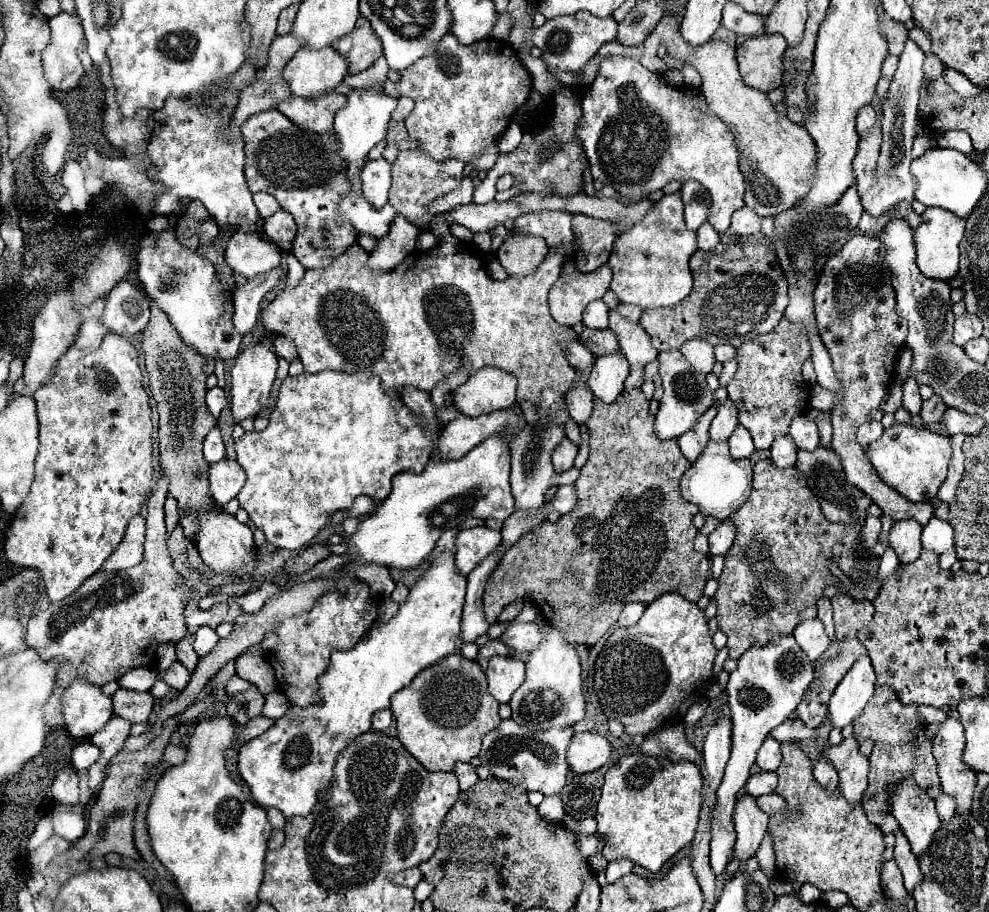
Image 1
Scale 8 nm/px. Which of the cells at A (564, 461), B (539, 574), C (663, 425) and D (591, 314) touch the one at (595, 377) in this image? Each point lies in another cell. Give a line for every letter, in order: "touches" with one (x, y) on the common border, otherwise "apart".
A: apart
B: touches (611, 401)
C: apart
D: apart

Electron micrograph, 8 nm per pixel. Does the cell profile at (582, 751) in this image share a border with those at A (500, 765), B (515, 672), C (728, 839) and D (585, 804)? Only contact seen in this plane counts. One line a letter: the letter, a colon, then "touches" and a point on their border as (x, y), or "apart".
A: touches (566, 752)
B: apart
C: apart
D: touches (584, 773)

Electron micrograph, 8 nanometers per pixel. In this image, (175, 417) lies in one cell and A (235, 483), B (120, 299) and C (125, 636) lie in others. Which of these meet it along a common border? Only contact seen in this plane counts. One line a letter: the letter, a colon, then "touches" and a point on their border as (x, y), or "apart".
A: touches (208, 488)
B: touches (149, 316)
C: touches (167, 482)

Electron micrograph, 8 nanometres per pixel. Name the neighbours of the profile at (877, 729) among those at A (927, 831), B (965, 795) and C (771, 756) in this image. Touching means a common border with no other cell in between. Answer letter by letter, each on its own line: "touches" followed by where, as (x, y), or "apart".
A: touches (895, 789)
B: touches (936, 765)
C: apart

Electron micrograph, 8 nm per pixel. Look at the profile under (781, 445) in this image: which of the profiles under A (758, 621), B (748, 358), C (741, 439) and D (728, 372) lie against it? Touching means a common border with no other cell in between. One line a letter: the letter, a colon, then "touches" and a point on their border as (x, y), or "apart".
A: touches (776, 466)
B: touches (775, 439)
C: apart
D: apart

